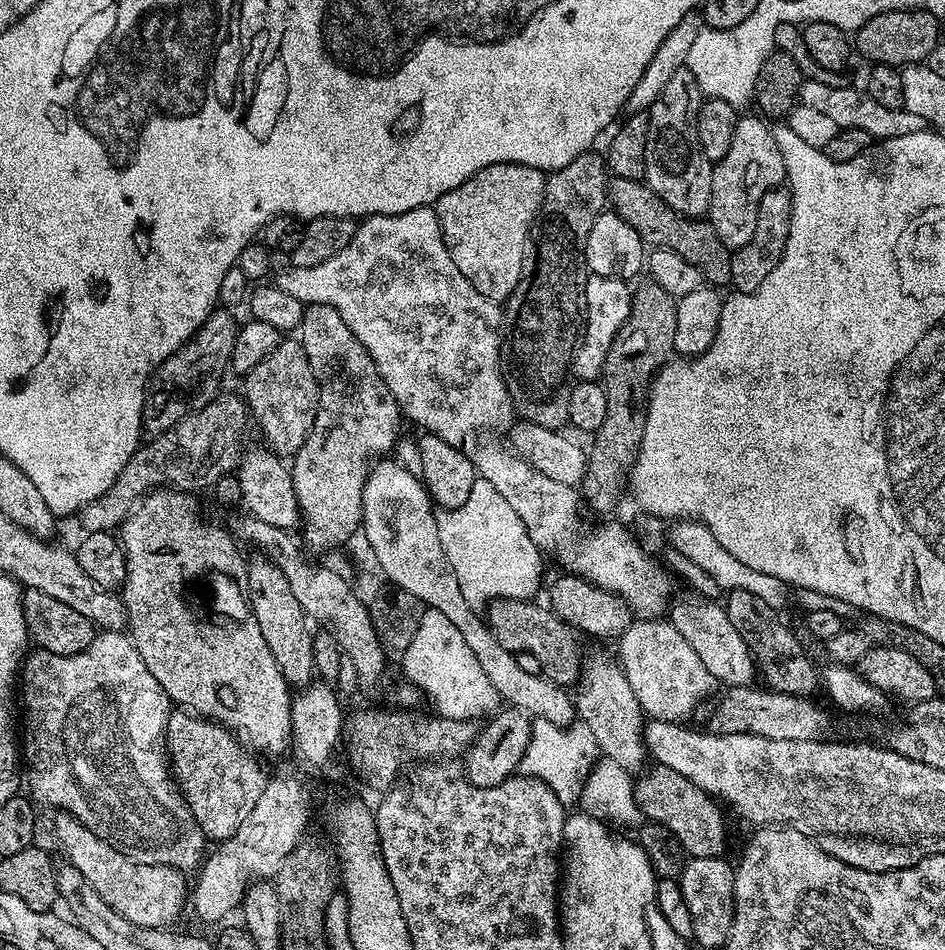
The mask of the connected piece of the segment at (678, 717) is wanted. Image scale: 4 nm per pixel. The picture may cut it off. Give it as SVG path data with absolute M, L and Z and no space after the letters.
M657 618L655 620L637 619L632 625L620 635L618 641L620 656L618 663L626 682L630 682L630 690L634 690L634 698L638 698L640 711L645 717L654 720L665 720L666 722L684 722L696 712L696 707L718 688L718 682L710 670L706 670L706 665L698 654L690 647L690 642L678 634L678 630L667 619Z

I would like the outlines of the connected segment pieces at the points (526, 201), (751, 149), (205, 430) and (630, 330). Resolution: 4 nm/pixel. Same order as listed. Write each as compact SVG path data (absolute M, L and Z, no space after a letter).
M492 164L489 168L478 170L478 174L462 182L462 186L442 194L442 198L434 205L446 250L450 258L454 258L454 266L458 266L458 270L474 286L474 290L478 290L478 294L488 300L507 301L514 286L518 286L524 253L530 244L530 233L544 201L545 179L545 173L539 168L525 164Z
M741 115L737 119L730 151L726 158L715 161L712 170L712 197L706 219L729 250L741 248L750 242L750 237L754 235L756 204L762 194L781 187L786 180L782 153L778 151L778 142L774 142L769 121L756 116Z
M217 394L210 403L182 418L182 422L178 422L161 436L152 436L149 444L148 441L141 443L130 462L122 466L122 474L118 474L114 486L110 486L106 494L94 498L94 502L80 509L78 519L84 527L83 531L112 532L119 529L129 512L149 492L155 492L158 488L171 486L181 490L211 489L220 478L231 473L237 467L238 457L241 455L240 435L243 434L244 427L250 424L250 413L243 395L224 395Z
M647 282L639 289L635 289L632 298L632 309L618 334L614 338L614 346L610 346L610 354L606 354L606 362L602 373L602 383L606 394L606 418L602 418L602 426L596 429L592 444L586 452L586 467L582 481L582 496L596 512L608 512L616 504L620 491L625 491L626 481L632 471L632 463L642 442L642 434L646 430L646 418L648 417L647 398L652 387L652 378L669 363L674 349L674 330L676 329L676 301L677 297L666 294L662 286L654 282Z

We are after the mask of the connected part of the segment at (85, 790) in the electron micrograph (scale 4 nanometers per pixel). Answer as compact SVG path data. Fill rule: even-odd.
M104 630L94 637L90 642L90 646L86 646L86 650L82 650L78 654L73 656L63 656L62 654L50 654L43 650L32 650L24 657L24 663L22 665L22 671L18 676L18 684L22 689L24 687L24 728L22 724L22 760L26 765L26 784L32 787L31 795L35 797L41 805L49 804L52 810L59 810L62 812L69 812L74 819L80 823L85 824L91 832L98 834L98 838L102 838L110 846L114 846L114 850L118 850L124 856L127 856L129 860L134 860L138 864L157 864L158 866L170 866L171 868L179 868L181 870L189 870L188 868L194 868L194 870L201 867L202 861L206 856L206 849L204 850L204 844L206 845L206 837L204 831L198 826L198 822L194 818L194 814L188 809L188 802L185 800L179 788L176 787L176 781L173 773L170 771L170 765L166 755L166 745L164 742L164 734L168 731L168 714L170 711L170 701L166 690L162 690L162 686L158 686L158 678L154 678L154 674L150 674L150 670L146 666L146 662L142 662L142 654L138 654L138 650L132 644L131 636L125 634L120 630Z

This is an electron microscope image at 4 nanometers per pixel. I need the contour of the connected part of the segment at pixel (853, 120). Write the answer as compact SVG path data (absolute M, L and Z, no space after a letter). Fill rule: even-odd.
M801 79L799 103L812 107L827 114L828 117L842 128L853 128L854 130L866 130L866 134L872 136L873 141L879 142L890 138L902 138L902 134L918 134L925 131L926 125L918 114L910 114L905 108L891 108L874 102L870 94L863 88L850 88L843 86L839 88L829 87L826 82Z

